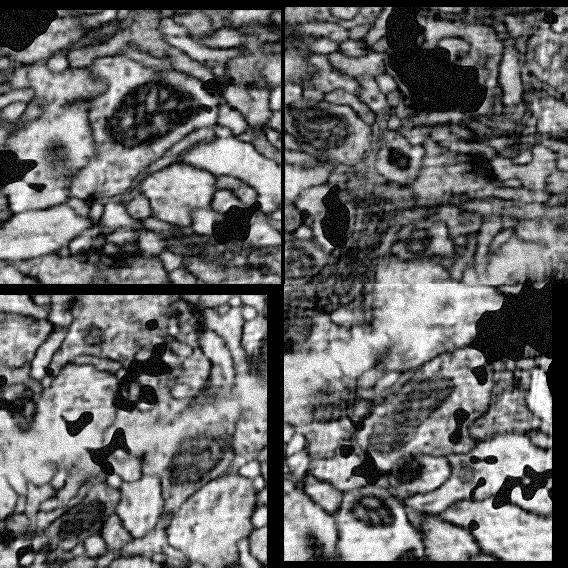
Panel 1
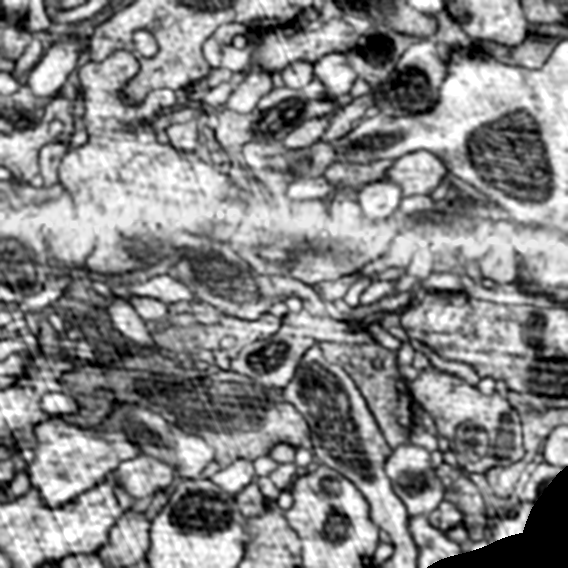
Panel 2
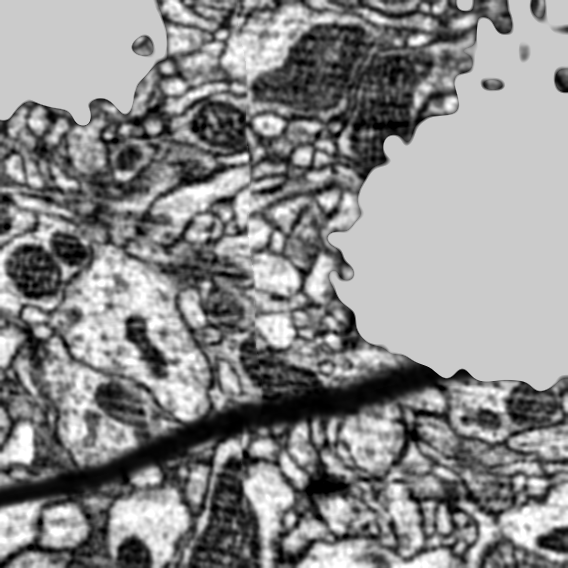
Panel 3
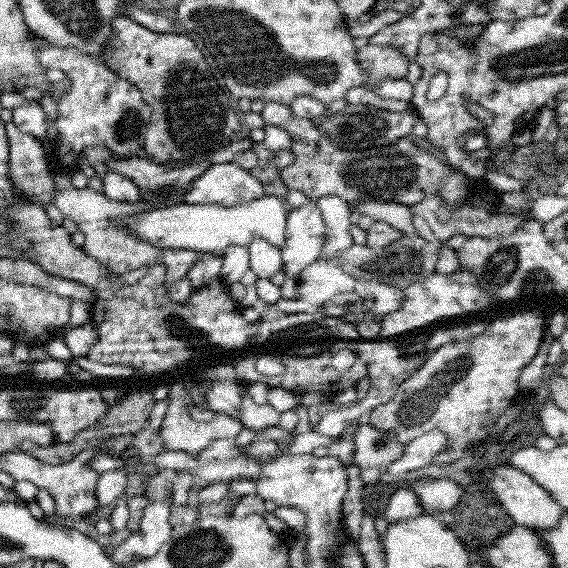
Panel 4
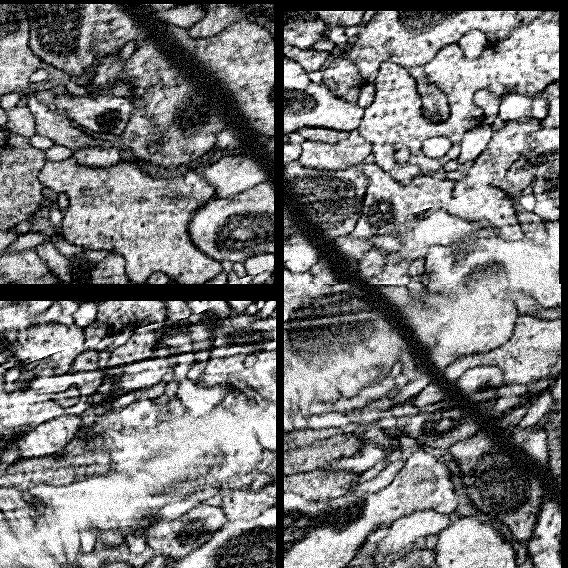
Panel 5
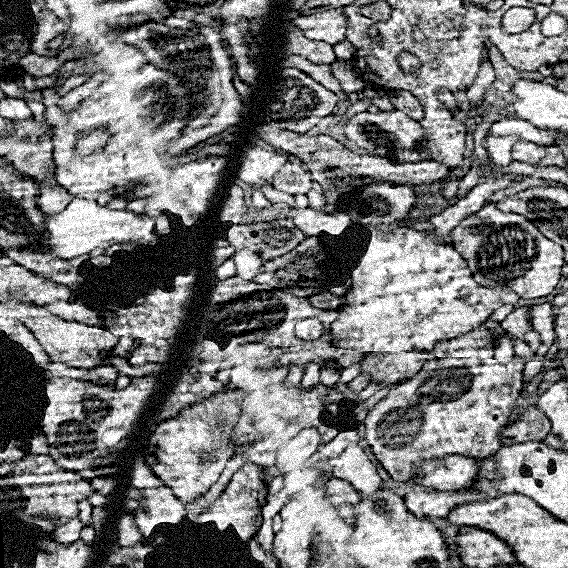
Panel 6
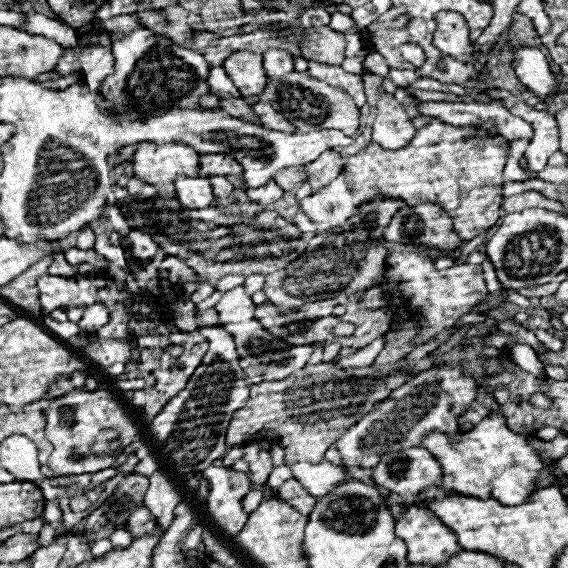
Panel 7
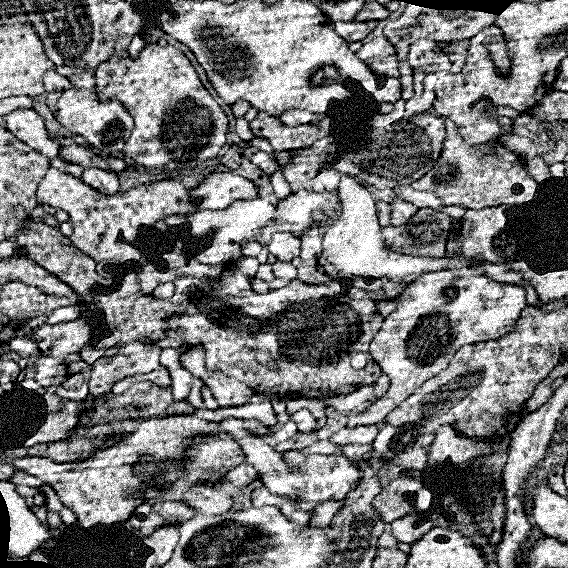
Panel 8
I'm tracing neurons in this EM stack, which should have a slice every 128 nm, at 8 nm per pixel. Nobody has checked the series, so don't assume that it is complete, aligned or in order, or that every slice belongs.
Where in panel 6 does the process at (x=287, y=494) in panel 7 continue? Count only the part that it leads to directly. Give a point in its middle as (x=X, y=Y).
(x=341, y=494)

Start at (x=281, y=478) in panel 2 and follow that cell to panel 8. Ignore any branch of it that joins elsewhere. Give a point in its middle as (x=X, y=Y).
(x=259, y=408)

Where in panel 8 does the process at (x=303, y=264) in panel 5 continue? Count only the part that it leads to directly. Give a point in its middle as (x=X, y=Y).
(x=285, y=245)

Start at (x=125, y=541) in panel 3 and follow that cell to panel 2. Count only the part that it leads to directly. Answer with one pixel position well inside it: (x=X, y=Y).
(x=198, y=537)

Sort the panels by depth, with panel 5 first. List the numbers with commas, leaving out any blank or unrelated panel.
5, 8, 4, 3, 6, 1, 7, 2

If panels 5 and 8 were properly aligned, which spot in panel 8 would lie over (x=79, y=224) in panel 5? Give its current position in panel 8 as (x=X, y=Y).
(x=85, y=237)

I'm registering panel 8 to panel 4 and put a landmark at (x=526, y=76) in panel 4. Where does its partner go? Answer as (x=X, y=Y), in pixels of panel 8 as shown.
(x=538, y=55)

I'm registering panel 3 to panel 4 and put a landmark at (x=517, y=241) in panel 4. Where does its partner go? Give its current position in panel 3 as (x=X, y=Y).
(x=56, y=226)

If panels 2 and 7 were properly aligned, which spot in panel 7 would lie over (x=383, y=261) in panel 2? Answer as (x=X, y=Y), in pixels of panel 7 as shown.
(x=155, y=260)

